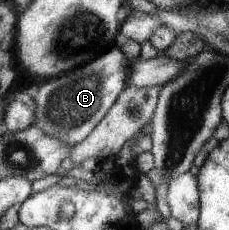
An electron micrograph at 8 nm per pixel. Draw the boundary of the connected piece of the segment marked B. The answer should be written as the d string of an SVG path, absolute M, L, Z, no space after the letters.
M119 46L111 48L98 59L67 72L65 76L51 78L39 86L35 96L35 124L44 134L55 136L67 146L75 147L89 136L89 132L103 120L109 108L115 104L119 94L127 87L129 58Z

